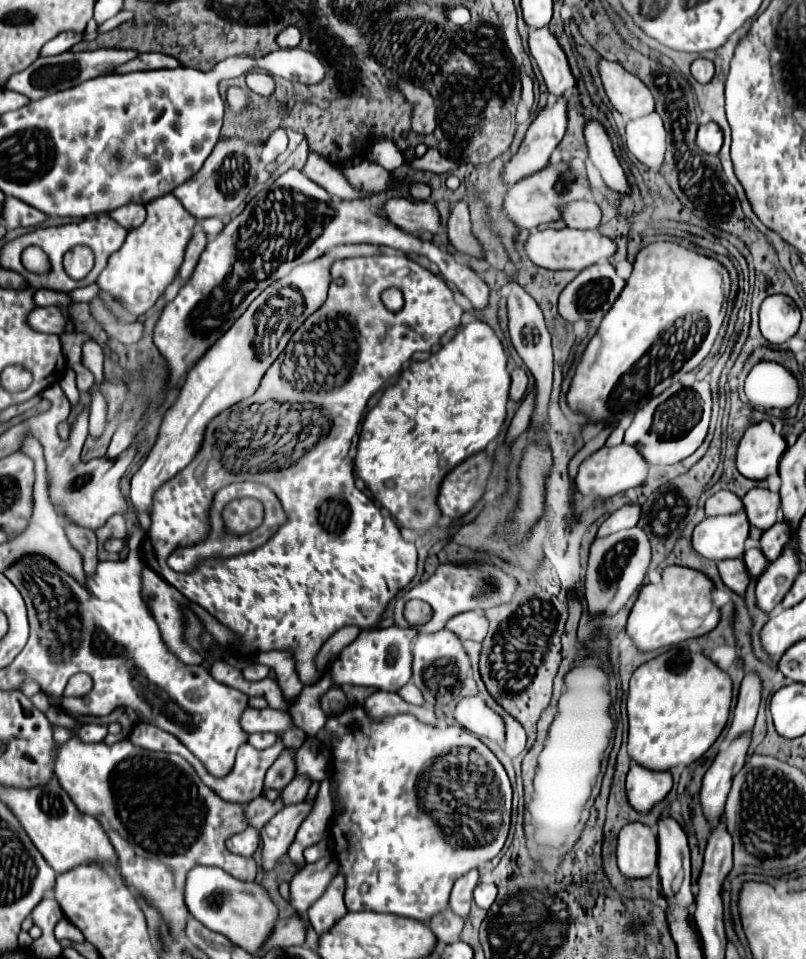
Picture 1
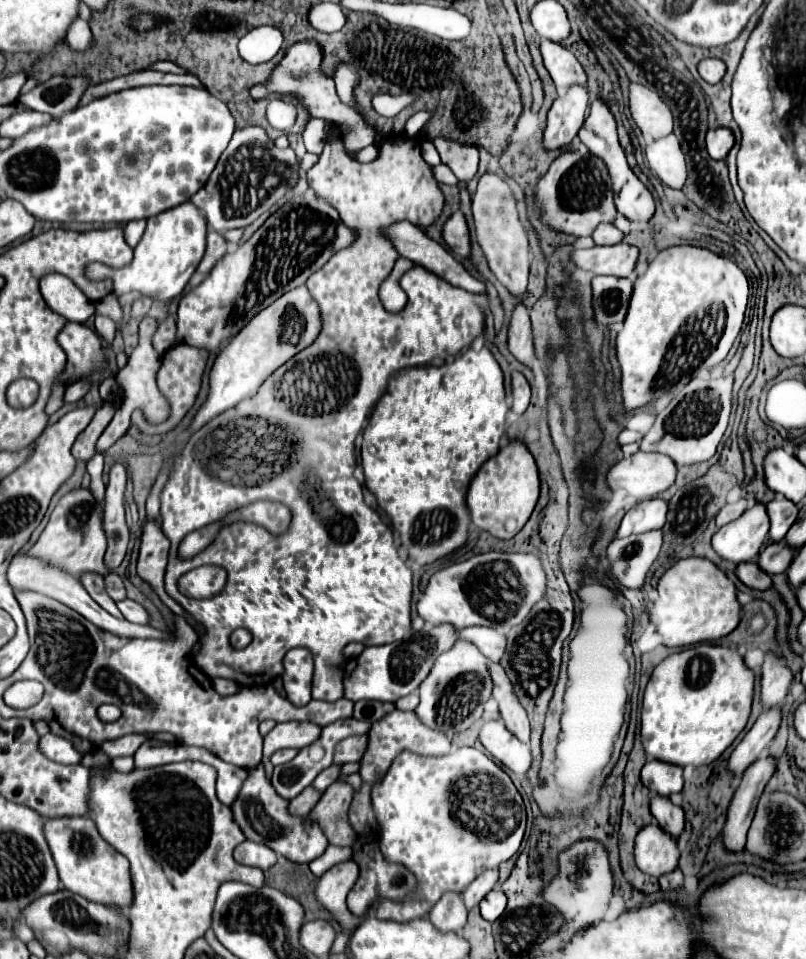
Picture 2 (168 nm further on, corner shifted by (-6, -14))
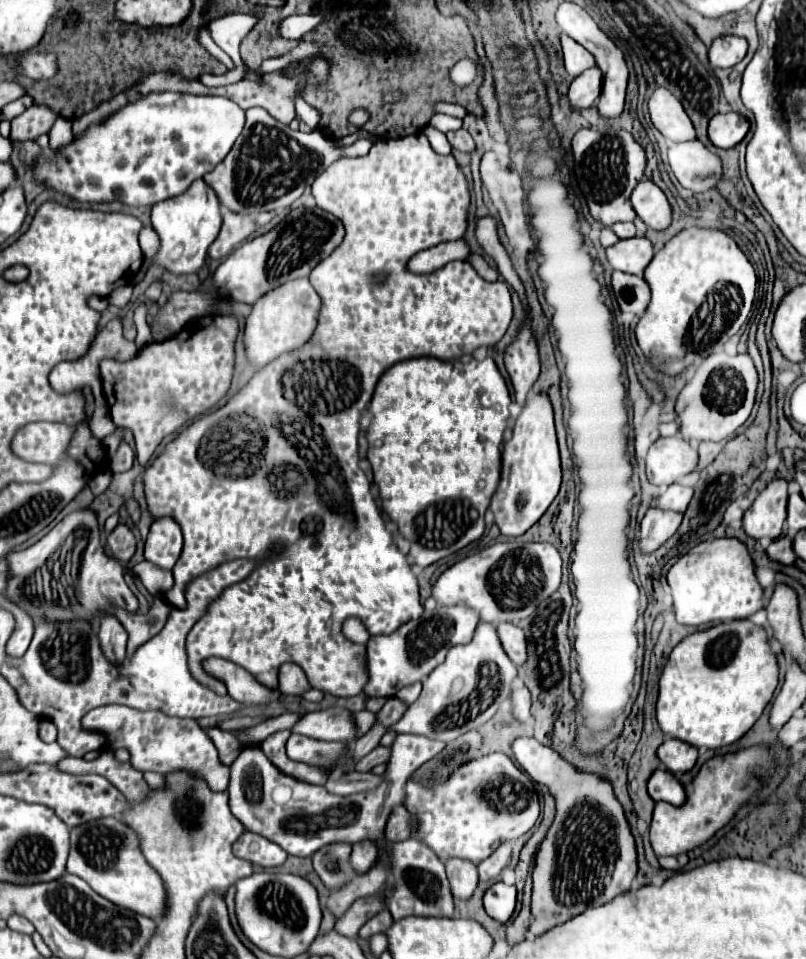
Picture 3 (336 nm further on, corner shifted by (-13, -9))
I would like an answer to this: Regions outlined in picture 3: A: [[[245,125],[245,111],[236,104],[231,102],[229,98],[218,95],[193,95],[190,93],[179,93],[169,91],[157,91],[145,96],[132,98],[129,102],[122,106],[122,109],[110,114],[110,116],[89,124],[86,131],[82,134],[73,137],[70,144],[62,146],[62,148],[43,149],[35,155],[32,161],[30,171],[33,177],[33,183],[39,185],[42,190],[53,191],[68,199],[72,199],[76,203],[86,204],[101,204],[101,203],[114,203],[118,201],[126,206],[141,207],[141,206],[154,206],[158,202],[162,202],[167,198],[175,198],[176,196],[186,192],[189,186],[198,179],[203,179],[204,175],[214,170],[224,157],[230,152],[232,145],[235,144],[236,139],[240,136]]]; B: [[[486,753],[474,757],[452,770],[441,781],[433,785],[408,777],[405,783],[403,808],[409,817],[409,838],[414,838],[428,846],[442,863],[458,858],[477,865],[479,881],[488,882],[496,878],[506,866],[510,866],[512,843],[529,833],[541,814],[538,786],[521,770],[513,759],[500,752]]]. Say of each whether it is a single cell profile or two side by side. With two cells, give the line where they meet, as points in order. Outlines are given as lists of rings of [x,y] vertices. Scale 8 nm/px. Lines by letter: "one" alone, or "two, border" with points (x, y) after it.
A: one
B: two, border (511, 844), (508, 841), (503, 842), (477, 865)

